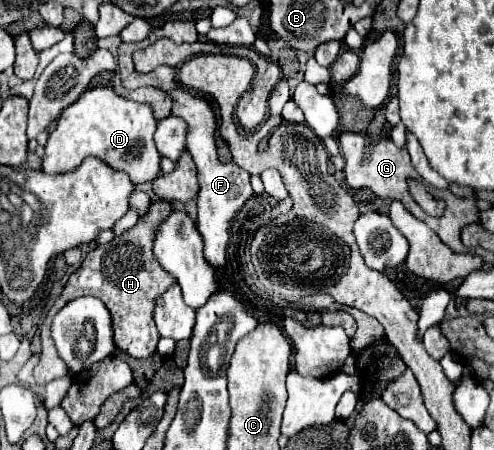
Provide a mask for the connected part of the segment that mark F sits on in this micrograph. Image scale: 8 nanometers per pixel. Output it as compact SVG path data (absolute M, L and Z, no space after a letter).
M170 21L164 27L156 29L148 39L140 41L140 43L122 43L118 47L118 71L122 77L122 85L128 91L134 91L138 87L158 87L162 91L166 91L172 97L172 115L180 117L186 121L188 129L186 129L186 149L190 151L196 167L198 167L198 179L200 179L200 193L198 193L198 219L196 219L196 229L202 235L204 241L204 257L212 267L224 267L226 263L226 245L230 239L230 225L232 225L232 217L236 215L236 211L252 197L252 187L250 187L250 175L240 169L234 163L220 163L218 155L216 155L216 115L210 107L210 103L198 95L198 93L190 93L188 89L182 89L182 85L176 83L176 69L166 69L164 65L154 69L152 73L140 75L134 73L132 67L132 53L138 49L148 47L150 43L154 43L156 39L170 39L174 43L194 43L198 41L198 33L194 29L194 21Z

